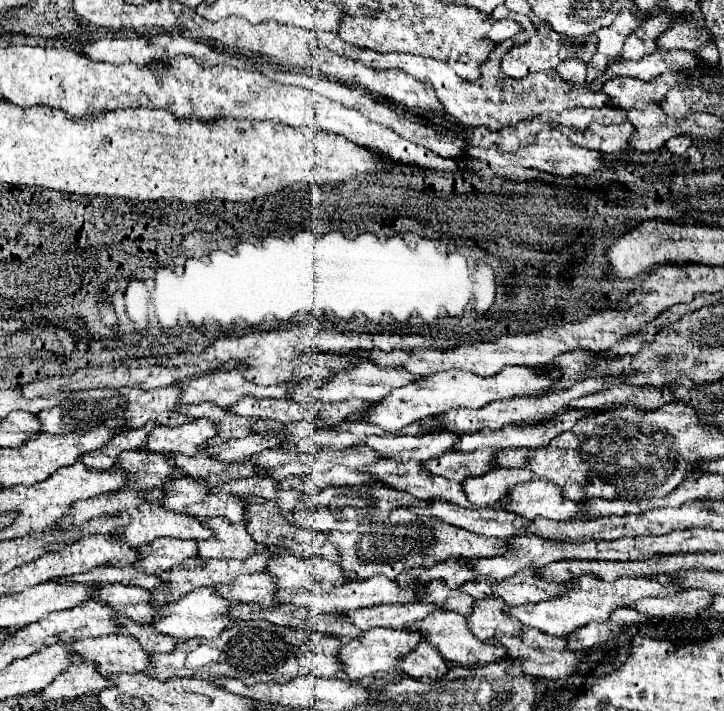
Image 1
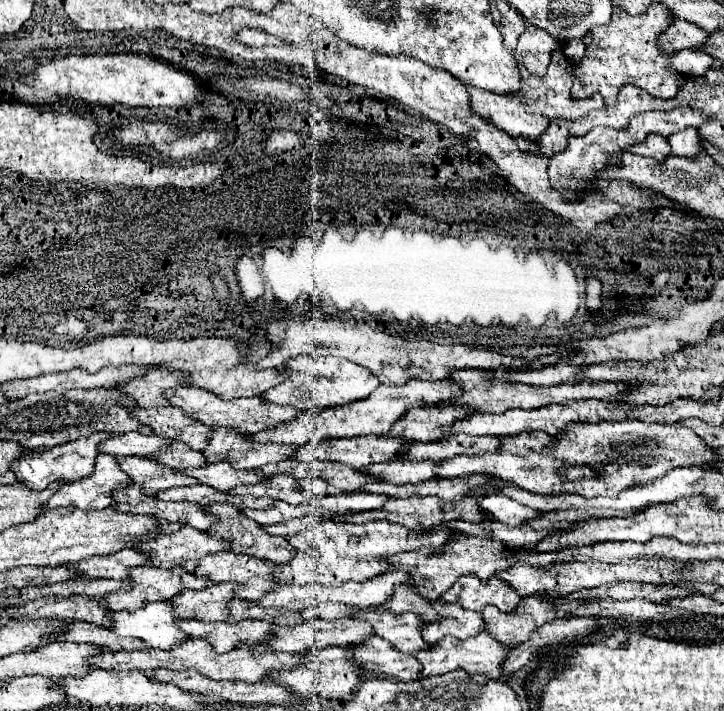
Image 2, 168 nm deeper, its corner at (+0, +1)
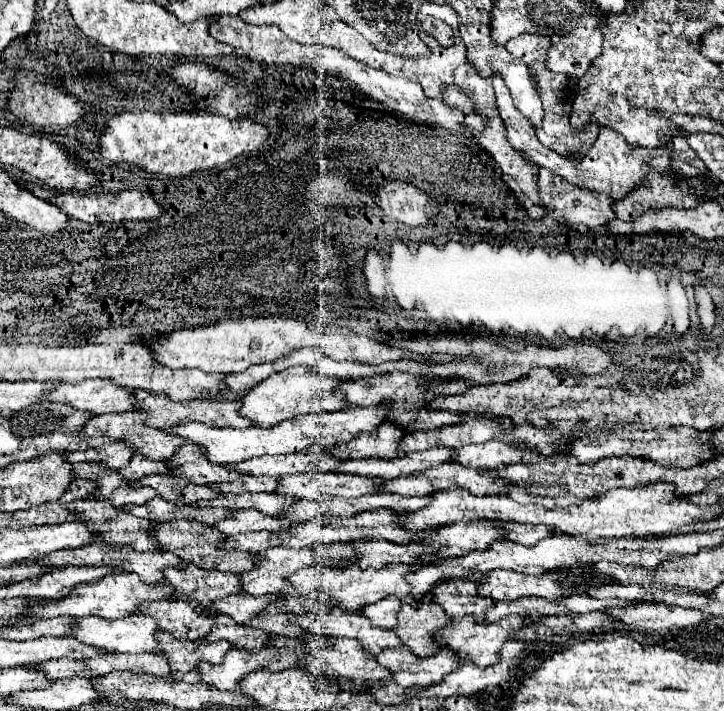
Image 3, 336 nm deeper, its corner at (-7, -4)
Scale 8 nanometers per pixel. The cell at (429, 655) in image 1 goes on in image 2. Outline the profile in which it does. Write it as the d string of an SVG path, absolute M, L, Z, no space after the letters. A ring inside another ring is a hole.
M375 634L367 636L361 644L355 644L351 662L365 672L383 674L401 682L419 680L419 664L415 664L415 658L411 654L395 652L395 648Z

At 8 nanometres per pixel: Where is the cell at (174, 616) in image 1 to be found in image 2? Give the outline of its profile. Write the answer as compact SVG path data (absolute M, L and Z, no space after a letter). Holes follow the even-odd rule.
M155 602L147 604L141 610L135 612L107 612L107 618L111 620L111 630L119 636L139 638L149 648L171 648L177 642L183 642L187 636L177 628L175 616L171 616L171 604L169 602Z

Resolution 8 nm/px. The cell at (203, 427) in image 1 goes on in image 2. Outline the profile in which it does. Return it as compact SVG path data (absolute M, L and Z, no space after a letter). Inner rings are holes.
M129 432L129 434L119 434L119 436L109 436L99 444L99 452L111 454L111 456L151 456L157 452L157 448L171 444L171 440L163 440L155 434L139 434L139 432Z

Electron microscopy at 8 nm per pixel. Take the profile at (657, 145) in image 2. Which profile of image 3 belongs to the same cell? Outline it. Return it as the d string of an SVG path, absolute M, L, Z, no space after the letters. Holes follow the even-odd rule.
M680 135L674 137L674 149L670 151L670 157L674 157L674 169L678 169L678 173L686 173L686 177L698 177L702 173L708 173L706 165Z

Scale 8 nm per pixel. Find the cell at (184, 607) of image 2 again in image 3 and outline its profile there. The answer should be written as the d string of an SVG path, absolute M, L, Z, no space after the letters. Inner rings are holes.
M174 599L150 601L146 605L140 605L138 611L154 617L158 621L158 627L170 631L176 639L190 639L190 641L206 637L206 633L210 633L216 621L216 617L198 611L196 601L174 601Z

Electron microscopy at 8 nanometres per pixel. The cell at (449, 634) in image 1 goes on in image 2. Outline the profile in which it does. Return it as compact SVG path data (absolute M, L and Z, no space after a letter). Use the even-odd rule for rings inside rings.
M349 610L349 618L357 618L357 620L365 620L371 624L373 632L381 638L385 638L393 648L397 648L399 652L419 652L423 648L429 648L427 644L423 644L423 638L419 636L419 624L423 624L423 620L415 614L401 614L395 616L391 612L379 612L379 610Z

